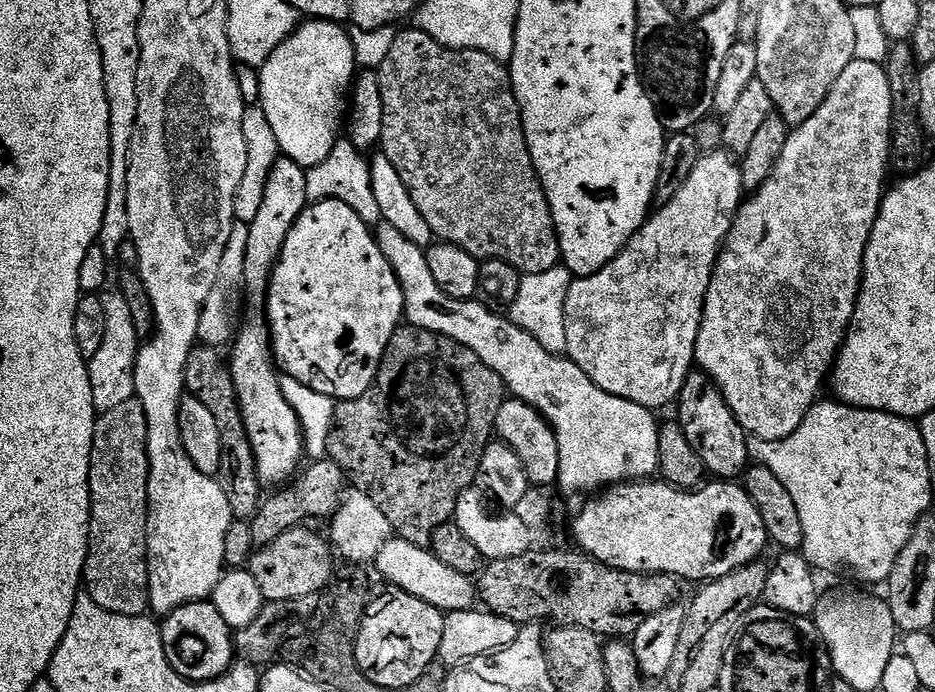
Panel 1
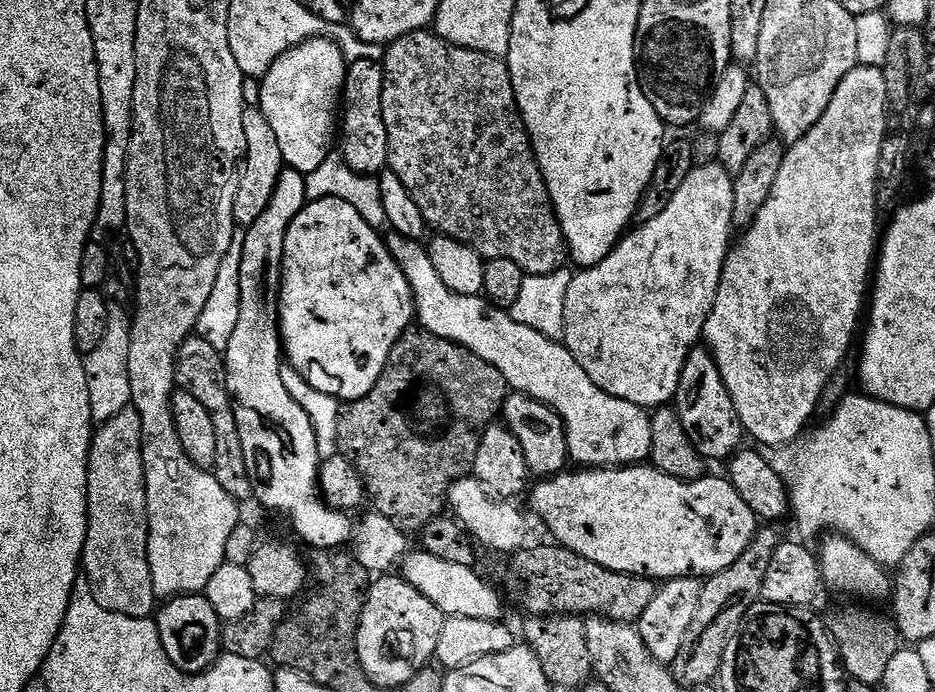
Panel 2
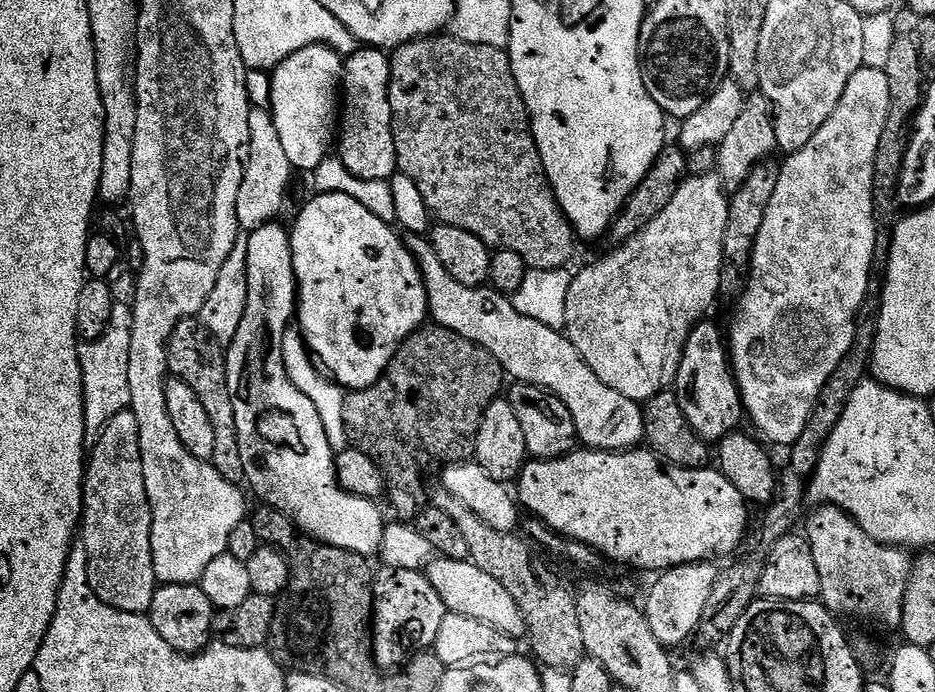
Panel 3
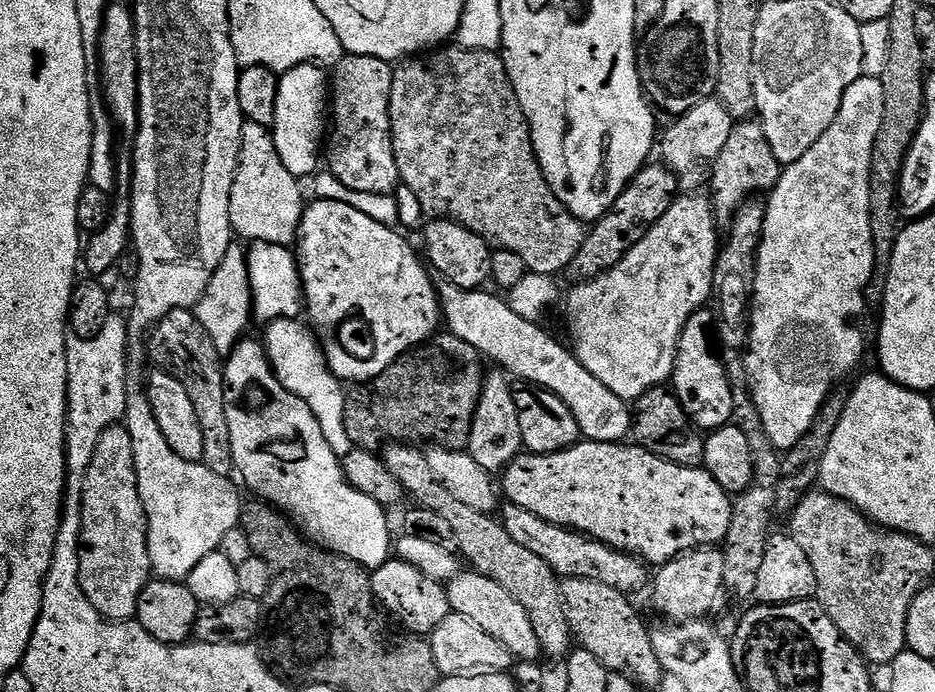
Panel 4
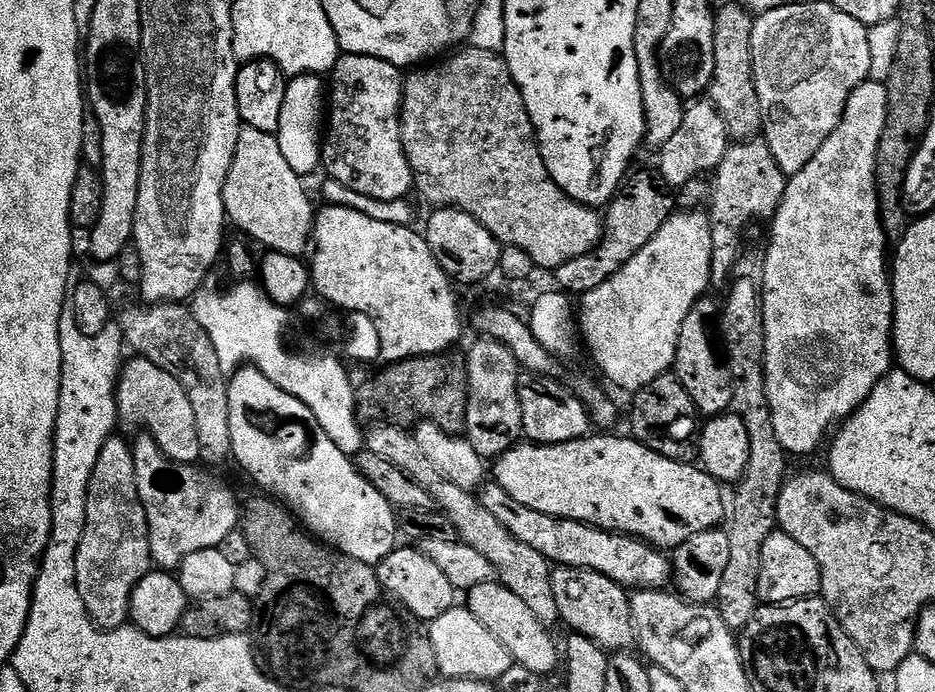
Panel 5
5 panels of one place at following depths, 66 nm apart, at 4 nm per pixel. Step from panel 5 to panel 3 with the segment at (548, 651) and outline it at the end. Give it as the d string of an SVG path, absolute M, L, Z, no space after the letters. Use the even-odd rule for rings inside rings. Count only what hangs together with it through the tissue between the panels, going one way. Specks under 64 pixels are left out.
M437 559L427 569L426 579L432 585L432 591L443 602L451 615L465 616L474 622L490 626L501 637L525 635L524 619L510 594L490 574L478 570L478 566L468 560Z

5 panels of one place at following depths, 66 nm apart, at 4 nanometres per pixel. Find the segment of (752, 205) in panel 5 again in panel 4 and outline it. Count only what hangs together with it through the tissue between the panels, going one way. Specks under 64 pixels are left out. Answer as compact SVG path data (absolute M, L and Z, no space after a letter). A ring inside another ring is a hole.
M749 118L733 127L730 138L726 138L726 146L722 146L722 154L716 156L712 168L710 199L720 222L731 221L747 200L775 188L782 171L782 166L774 158L774 150L770 148L766 130L756 118Z

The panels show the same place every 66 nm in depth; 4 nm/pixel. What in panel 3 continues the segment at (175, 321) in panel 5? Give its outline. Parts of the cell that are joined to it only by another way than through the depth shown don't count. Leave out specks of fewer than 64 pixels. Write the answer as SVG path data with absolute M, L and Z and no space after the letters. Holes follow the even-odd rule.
M195 319L183 320L174 330L172 337L169 338L168 370L175 379L182 381L186 386L190 386L196 397L202 402L202 406L214 426L214 434L216 435L214 454L210 463L221 476L232 478L235 477L235 472L237 475L241 471L241 466L232 410L222 395L222 390L226 389L224 352L221 349L216 349L208 341L207 334L196 323Z

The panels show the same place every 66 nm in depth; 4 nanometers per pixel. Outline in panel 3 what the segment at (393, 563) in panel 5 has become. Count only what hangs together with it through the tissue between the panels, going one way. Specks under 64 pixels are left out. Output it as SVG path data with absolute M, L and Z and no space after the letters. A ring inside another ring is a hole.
M393 571L371 585L370 655L377 668L399 670L413 654L431 649L446 615L432 585L417 572Z

